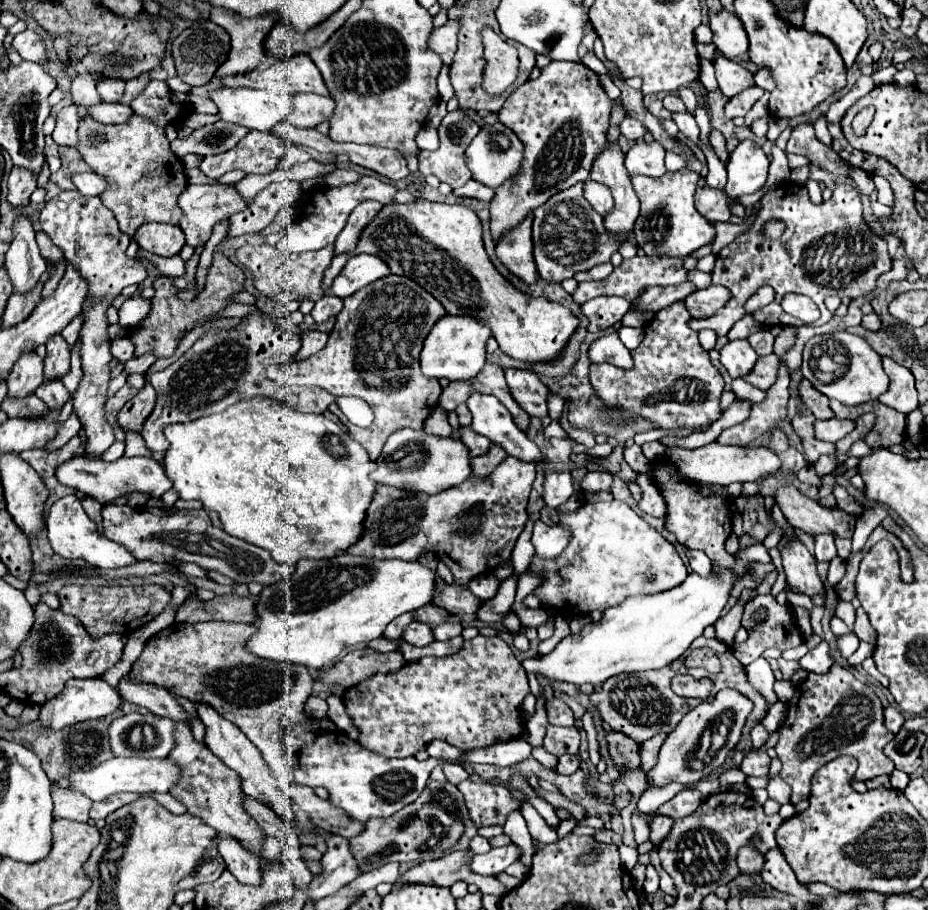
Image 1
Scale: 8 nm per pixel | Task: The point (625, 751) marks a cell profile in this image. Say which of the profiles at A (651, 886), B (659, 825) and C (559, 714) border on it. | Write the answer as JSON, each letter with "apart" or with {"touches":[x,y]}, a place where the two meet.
{"A":"apart","B":"apart","C":"apart"}

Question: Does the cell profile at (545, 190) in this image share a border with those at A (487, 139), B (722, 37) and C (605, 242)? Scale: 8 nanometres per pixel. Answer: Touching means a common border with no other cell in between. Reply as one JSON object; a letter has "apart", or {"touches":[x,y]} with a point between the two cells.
{"A":{"touches":[523,150]},"B":"apart","C":{"touches":[557,192]}}

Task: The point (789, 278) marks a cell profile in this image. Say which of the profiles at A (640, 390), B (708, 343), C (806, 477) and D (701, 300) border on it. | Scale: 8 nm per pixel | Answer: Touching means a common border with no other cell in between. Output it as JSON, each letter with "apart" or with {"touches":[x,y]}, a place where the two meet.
{"A":{"touches":[691,327]},"B":{"touches":[709,329]},"C":"apart","D":{"touches":[720,307]}}

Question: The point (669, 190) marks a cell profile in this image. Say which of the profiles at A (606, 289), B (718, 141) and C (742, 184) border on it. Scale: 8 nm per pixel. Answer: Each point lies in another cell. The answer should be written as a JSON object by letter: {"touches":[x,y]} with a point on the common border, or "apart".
{"A":{"touches":[664,255]},"B":"apart","C":"apart"}

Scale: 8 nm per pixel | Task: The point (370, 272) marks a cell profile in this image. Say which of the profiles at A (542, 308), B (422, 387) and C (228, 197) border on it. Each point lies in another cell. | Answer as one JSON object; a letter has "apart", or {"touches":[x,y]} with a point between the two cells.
{"A":{"touches":[356,255]},"B":{"touches":[367,285]},"C":"apart"}

